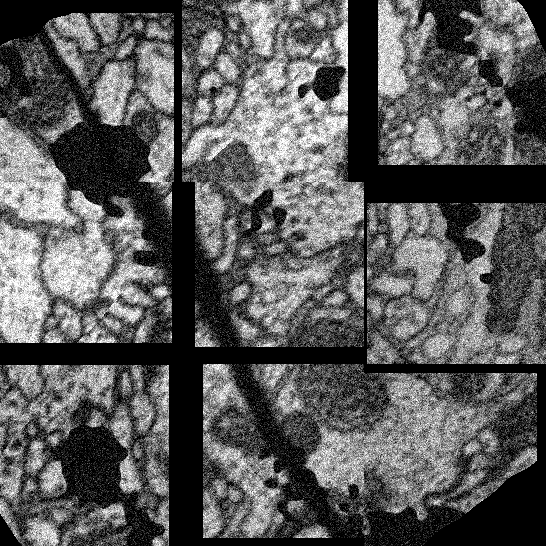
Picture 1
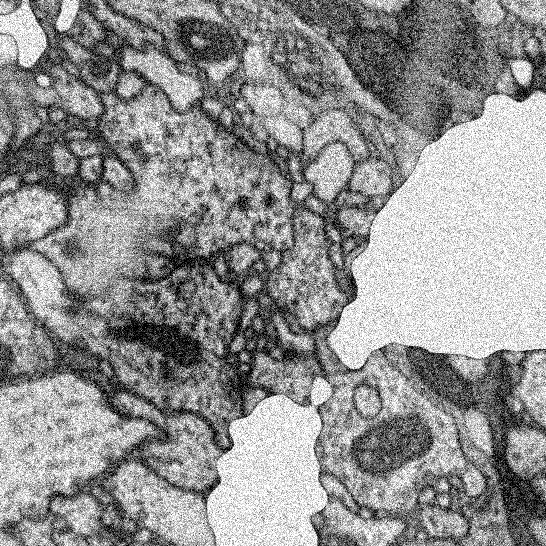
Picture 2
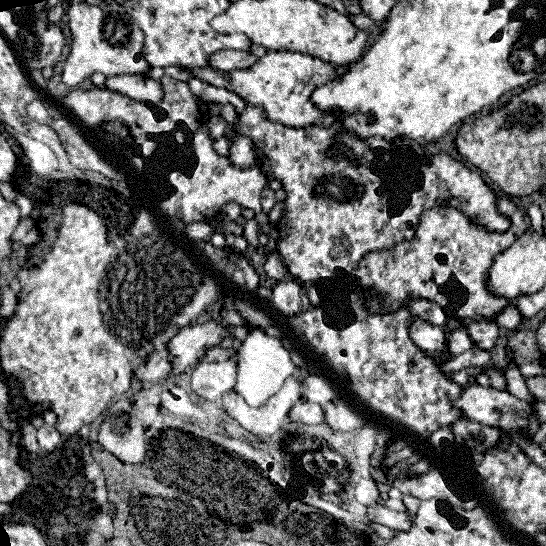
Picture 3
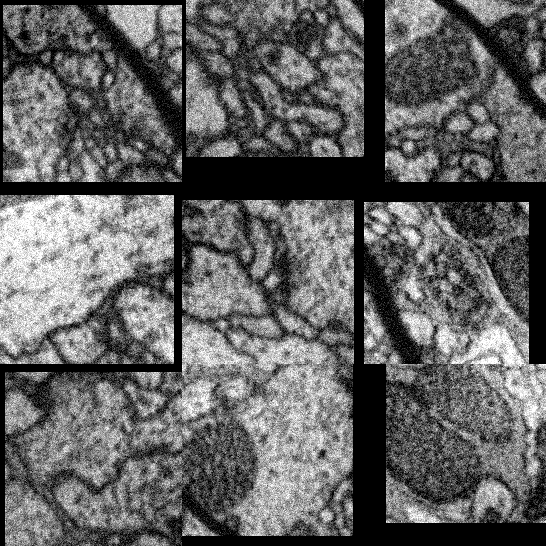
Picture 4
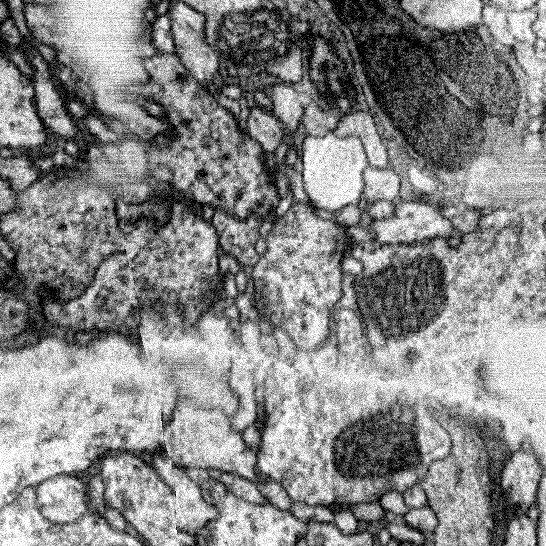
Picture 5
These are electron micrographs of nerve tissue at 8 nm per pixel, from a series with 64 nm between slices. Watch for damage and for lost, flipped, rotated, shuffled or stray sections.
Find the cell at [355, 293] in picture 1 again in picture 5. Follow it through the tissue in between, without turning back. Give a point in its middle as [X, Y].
[413, 222]

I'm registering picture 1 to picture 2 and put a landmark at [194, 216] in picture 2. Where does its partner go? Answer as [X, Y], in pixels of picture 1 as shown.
[244, 180]

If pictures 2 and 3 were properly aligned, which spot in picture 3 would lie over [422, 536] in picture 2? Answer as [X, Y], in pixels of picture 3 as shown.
[47, 72]

